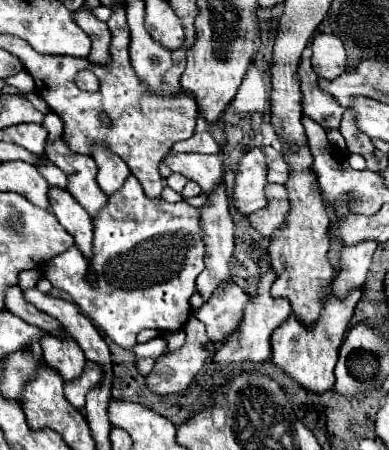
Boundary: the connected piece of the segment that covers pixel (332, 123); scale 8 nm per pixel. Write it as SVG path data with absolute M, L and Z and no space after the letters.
M310 58L300 62L298 74L300 74L302 96L304 96L304 104L302 104L304 114L310 116L312 120L316 120L318 124L322 124L322 128L326 128L326 130L340 128L346 108L342 104L338 104L338 100L334 100L328 92L318 88L318 74L314 72Z

